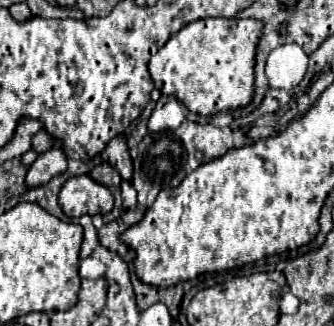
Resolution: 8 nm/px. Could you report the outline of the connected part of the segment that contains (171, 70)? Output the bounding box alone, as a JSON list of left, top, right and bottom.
[150,19,262,115]

